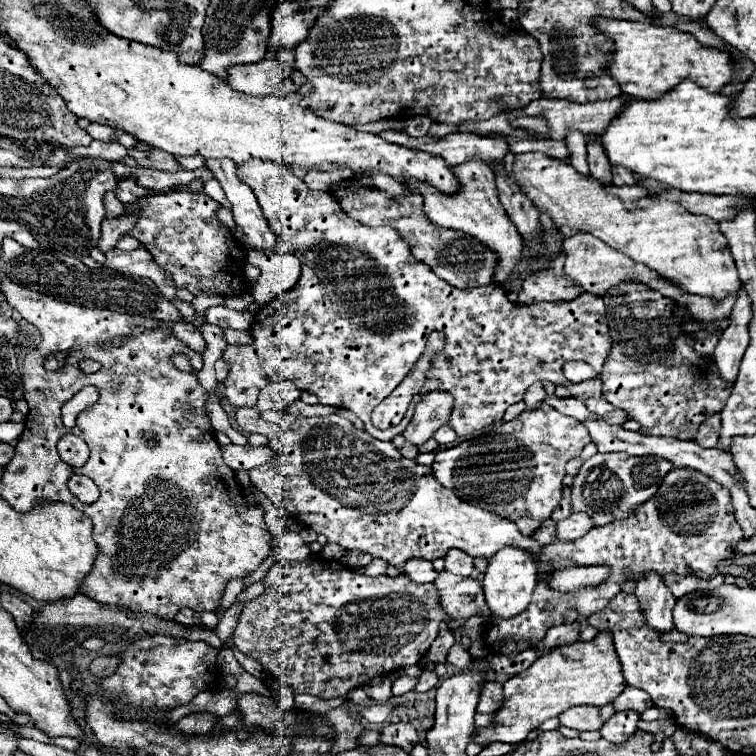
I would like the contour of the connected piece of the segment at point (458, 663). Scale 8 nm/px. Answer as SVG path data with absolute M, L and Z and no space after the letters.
M456 643L456 645L448 651L448 663L454 665L454 667L458 667L458 669L466 669L466 667L472 663L472 657L470 657L470 653L468 653L460 643Z

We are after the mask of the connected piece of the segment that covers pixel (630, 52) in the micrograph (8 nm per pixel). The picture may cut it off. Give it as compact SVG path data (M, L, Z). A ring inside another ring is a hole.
M596 17L594 27L614 41L614 51L610 53L606 73L618 81L624 95L636 99L658 99L682 79L690 79L708 91L720 91L732 79L734 67L728 53L700 45L692 35L674 27L666 29L652 23L604 17Z

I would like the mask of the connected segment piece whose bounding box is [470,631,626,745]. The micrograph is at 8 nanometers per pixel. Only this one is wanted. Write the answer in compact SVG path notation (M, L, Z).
M602 631L592 641L566 643L556 649L544 651L530 669L510 677L504 683L504 701L492 715L488 727L480 727L472 733L470 741L478 745L490 745L492 741L522 743L526 735L542 725L550 717L558 717L576 705L608 705L626 687L620 661L614 651L612 633Z

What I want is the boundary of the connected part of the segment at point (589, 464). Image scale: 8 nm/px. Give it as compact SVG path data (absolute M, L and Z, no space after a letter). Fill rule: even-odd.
M596 453L586 459L572 483L572 513L588 513L594 525L608 525L612 519L628 517L636 505L656 495L662 477L672 463L658 457L632 457L626 453Z

